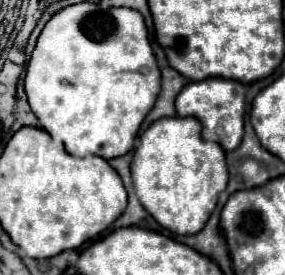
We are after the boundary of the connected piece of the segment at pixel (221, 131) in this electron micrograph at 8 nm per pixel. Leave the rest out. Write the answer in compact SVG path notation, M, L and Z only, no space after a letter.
M211 77L195 83L187 83L177 95L177 115L195 117L203 125L203 139L219 143L225 151L239 147L243 139L243 115L245 115L245 87L235 79Z

